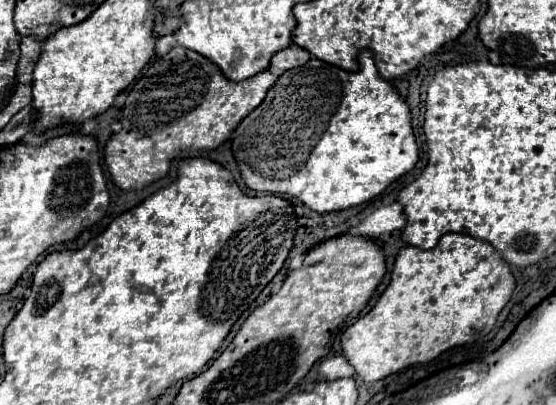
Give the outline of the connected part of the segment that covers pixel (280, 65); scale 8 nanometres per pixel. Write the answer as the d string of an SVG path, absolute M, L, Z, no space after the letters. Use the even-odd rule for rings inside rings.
M291 44L289 48L285 50L279 50L273 60L271 60L271 66L279 72L285 72L285 70L291 70L291 68L297 68L297 66L303 66L305 62L309 62L311 54L295 44Z

